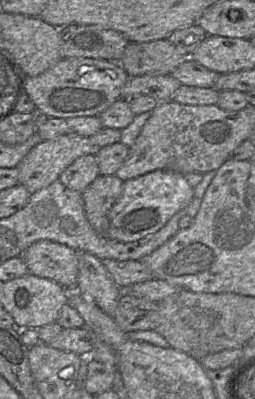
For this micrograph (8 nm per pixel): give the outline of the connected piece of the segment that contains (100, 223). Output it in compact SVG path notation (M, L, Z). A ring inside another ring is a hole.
M99 175L83 192L84 211L92 228L106 236L108 214L123 189L123 181L114 175Z

